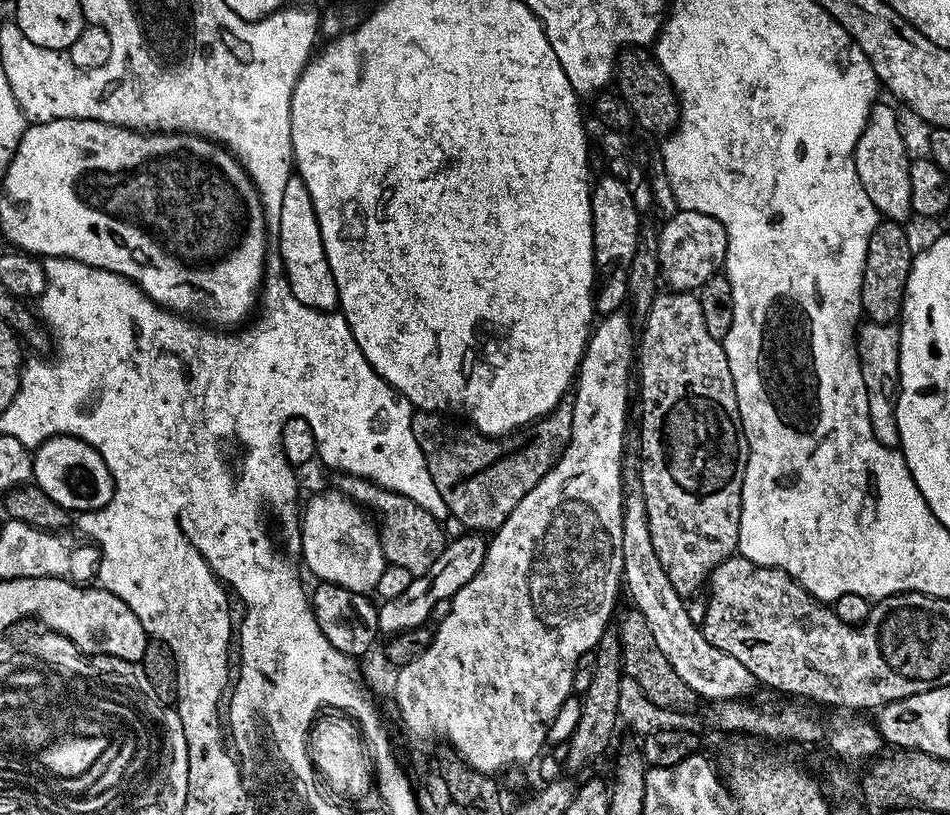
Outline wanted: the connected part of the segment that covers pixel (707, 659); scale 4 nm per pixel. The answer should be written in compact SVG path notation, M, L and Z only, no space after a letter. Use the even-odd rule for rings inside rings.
M627 451L621 465L623 474L623 577L626 592L629 592L638 612L646 618L647 626L654 636L654 642L666 654L670 666L677 671L678 678L691 688L699 699L706 702L746 698L758 681L750 674L738 658L733 658L719 650L705 638L703 629L697 624L687 608L685 599L675 590L666 574L665 567L658 560L654 551L653 539L650 538L649 519L646 516L645 494L642 489L639 453Z

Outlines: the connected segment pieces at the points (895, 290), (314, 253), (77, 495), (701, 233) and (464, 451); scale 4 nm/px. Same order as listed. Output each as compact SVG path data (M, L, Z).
M881 219L868 236L860 306L863 315L873 324L896 324L904 311L904 291L914 255L914 247L908 241L908 232L904 227L899 220Z
M294 174L290 182L286 182L286 191L282 197L282 214L278 218L274 236L275 239L276 236L280 239L278 251L294 298L311 308L335 309L340 303L338 286L334 282L334 274L330 270L326 250L322 246L322 234L318 218L314 214L314 202L310 202L310 190L306 190L306 182L302 182L299 174Z
M52 436L36 445L32 458L32 480L37 488L54 498L58 506L72 514L93 512L106 506L116 489L102 454L98 454L94 446L73 436Z
M676 210L673 213L673 216L658 228L660 234L658 238L660 274L663 283L669 289L677 292L691 292L700 289L702 282L706 282L706 278L717 275L718 269L723 265L726 258L726 230L722 226L722 222L718 222L718 218L714 218L710 214L698 214L694 210L685 212Z
M565 398L553 412L506 436L484 436L475 427L455 422L460 423L438 412L413 411L414 438L418 438L418 446L434 478L434 486L438 486L438 494L446 502L449 517L465 524L465 529L488 534L506 522L512 508L556 465L570 442L574 406L571 399Z

